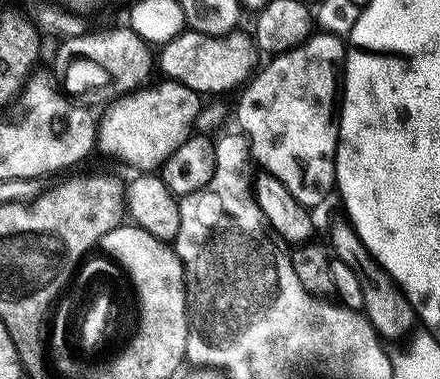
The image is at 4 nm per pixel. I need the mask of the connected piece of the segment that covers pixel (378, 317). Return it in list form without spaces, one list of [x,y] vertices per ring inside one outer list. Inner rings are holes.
[[[339,219],[330,231],[330,241],[333,256],[342,263],[347,263],[348,267],[355,272],[356,277],[360,280],[364,298],[364,309],[362,311],[369,319],[370,325],[385,340],[398,339],[402,336],[402,338],[405,338],[415,328],[413,325],[416,325],[417,313],[408,303],[407,297],[403,295],[395,281],[376,263],[374,256],[364,246],[360,237],[356,235],[355,229],[348,221]]]

